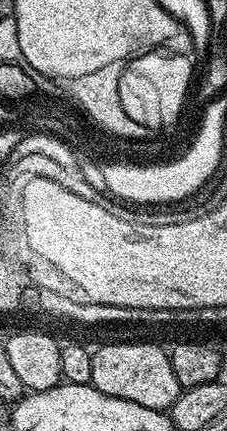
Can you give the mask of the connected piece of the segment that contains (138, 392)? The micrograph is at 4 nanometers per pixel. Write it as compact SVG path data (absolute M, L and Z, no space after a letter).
M108 343L92 351L94 373L92 386L110 397L146 405L146 409L167 412L182 390L178 377L170 365L170 354L156 343Z

